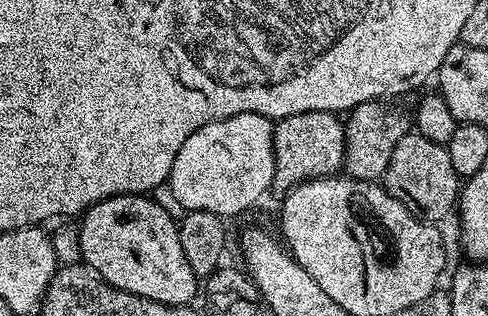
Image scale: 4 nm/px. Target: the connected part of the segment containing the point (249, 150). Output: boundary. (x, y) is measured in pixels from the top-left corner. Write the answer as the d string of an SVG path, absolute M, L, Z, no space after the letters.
M237 113L227 119L215 119L201 125L201 129L197 129L189 141L181 145L181 153L177 153L177 161L173 161L169 180L172 197L183 206L184 212L204 211L230 217L249 210L266 191L272 190L271 182L275 172L274 133L272 120L257 113Z

